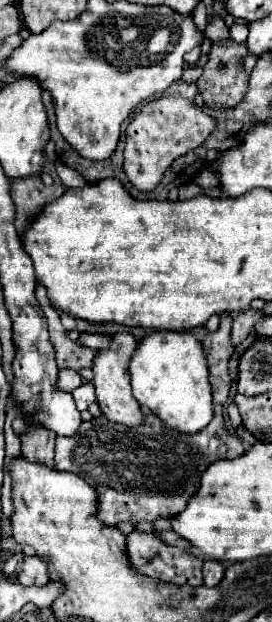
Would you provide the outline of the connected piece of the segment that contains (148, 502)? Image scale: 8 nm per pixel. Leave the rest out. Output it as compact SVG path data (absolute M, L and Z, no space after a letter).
M223 313L221 315L221 325L215 333L209 333L205 343L205 353L207 353L207 361L209 361L209 379L213 385L213 421L209 423L209 427L197 435L185 435L179 433L175 429L169 429L167 425L163 425L163 421L159 421L159 417L155 417L147 407L141 407L143 411L143 423L139 427L125 427L119 423L109 421L107 417L93 417L91 421L83 421L79 431L71 437L57 437L57 445L55 445L55 469L57 471L65 471L65 473L75 473L81 479L85 479L95 491L97 491L97 517L99 521L103 521L105 525L117 525L119 521L155 521L155 519L173 519L177 517L177 513L181 513L187 507L187 501L191 499L191 495L199 489L199 481L203 471L217 459L209 453L209 439L211 437L219 437L223 439L223 443L227 445L227 459L235 459L239 455L243 455L243 443L237 435L233 435L223 421L223 405L227 403L229 395L231 395L231 377L227 375L227 365L229 359L233 355L233 347L229 343L231 335L231 315Z

